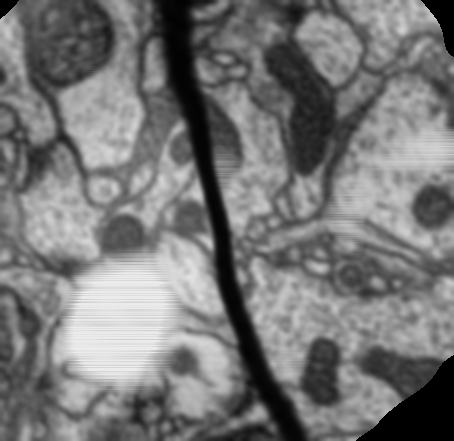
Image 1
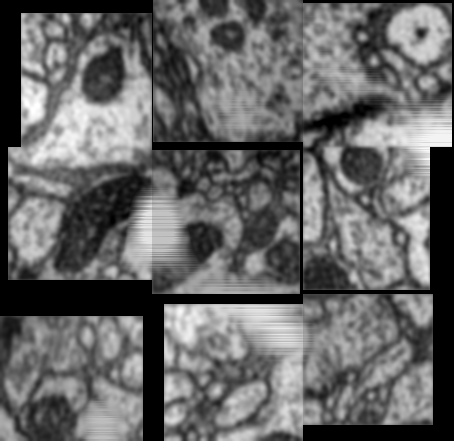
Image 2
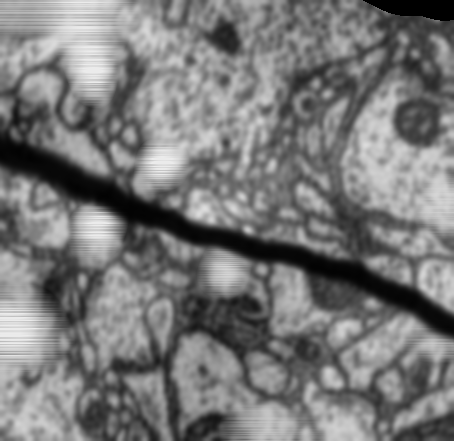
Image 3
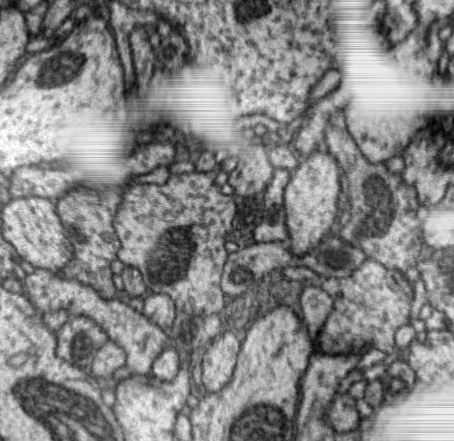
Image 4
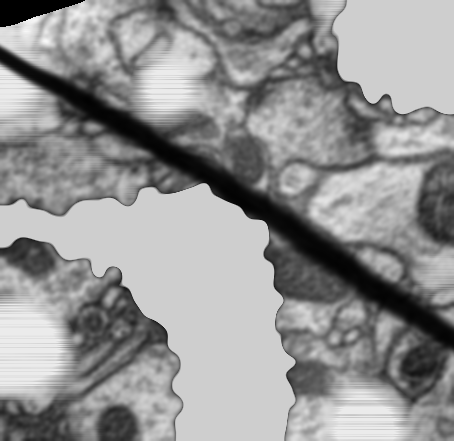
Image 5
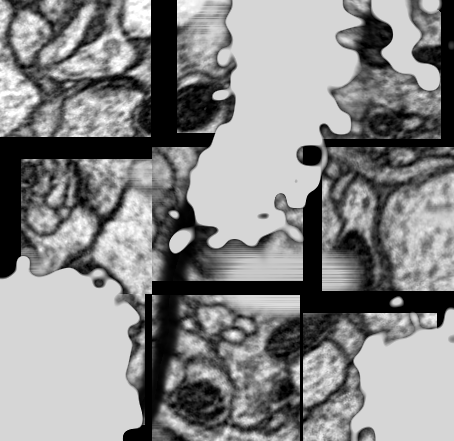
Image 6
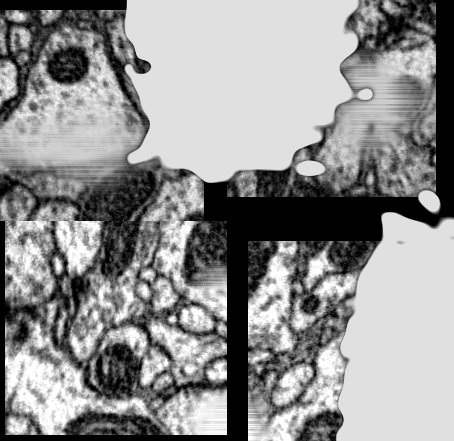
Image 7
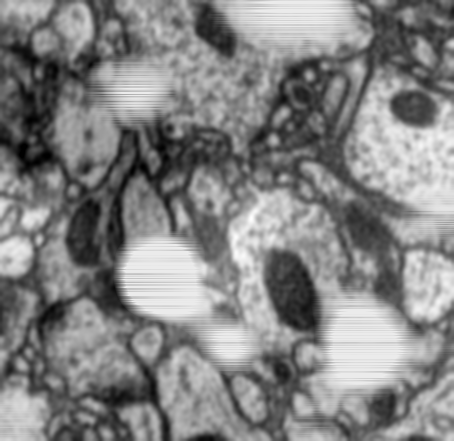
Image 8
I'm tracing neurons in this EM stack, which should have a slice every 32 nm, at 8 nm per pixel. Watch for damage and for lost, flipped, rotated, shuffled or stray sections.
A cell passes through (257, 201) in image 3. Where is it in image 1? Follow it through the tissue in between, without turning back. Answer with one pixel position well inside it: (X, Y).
(256, 230)

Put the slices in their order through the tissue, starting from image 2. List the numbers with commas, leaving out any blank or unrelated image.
2, 7, 6, 1, 5, 8, 4, 3

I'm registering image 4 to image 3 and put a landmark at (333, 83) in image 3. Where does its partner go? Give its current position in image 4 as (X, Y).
(149, 29)

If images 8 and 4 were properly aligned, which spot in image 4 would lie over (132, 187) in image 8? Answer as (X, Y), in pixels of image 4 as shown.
(328, 163)

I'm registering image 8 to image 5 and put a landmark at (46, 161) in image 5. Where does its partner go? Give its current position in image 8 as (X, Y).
(146, 59)

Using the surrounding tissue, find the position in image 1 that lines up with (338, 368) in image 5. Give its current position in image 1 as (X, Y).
(262, 49)

